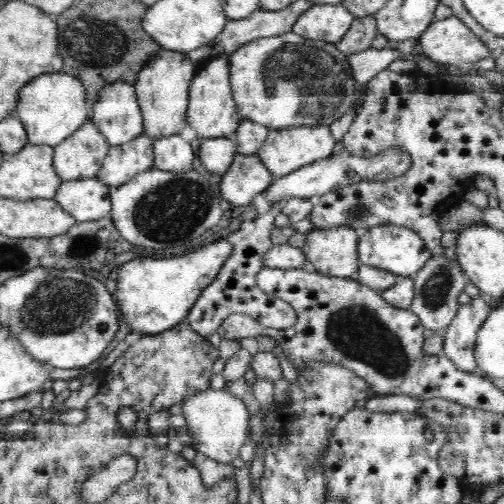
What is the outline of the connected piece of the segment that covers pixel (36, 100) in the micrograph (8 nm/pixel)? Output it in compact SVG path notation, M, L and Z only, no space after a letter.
M60 72L38 73L26 82L17 96L14 115L23 123L30 144L48 144L56 146L77 128L84 124L91 109L85 101L84 85L71 73Z

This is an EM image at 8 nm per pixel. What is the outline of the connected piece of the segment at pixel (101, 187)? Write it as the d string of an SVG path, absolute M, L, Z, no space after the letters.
M96 177L65 181L54 198L75 217L76 223L111 215L110 188Z

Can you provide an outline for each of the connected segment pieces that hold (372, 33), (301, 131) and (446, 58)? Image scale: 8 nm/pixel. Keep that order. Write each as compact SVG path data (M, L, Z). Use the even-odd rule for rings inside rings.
M374 15L355 17L341 40L335 42L336 48L346 55L351 55L372 48L372 41L376 36L377 22Z
M326 124L293 125L290 128L269 129L268 136L258 150L257 156L267 166L272 176L280 178L295 172L296 169L310 165L317 160L332 155L335 139L331 128Z
M457 16L435 20L420 36L421 51L440 64L469 64L491 56L487 44Z

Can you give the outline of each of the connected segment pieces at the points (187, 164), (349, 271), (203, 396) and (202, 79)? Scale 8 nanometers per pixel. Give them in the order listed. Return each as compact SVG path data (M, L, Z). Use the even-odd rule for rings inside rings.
M179 133L158 137L153 141L153 168L178 173L193 168L194 150Z
M352 228L310 232L301 251L315 274L350 279L359 271L359 232Z
M226 388L214 390L202 389L189 393L179 405L177 411L182 412L187 422L188 434L193 439L193 449L218 463L230 464L240 458L240 450L246 439L248 409L246 404L235 397Z
M218 53L197 67L197 72L189 84L188 112L186 120L196 130L200 140L229 137L236 132L242 121L238 114L229 79L229 57Z

